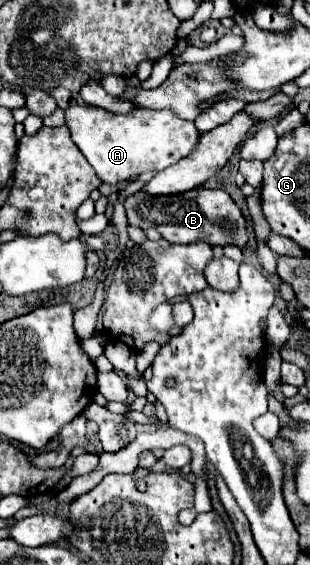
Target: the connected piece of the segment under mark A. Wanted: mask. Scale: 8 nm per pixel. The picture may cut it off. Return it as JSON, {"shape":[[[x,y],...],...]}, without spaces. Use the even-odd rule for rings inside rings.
{"shape":[[[71,107],[65,111],[67,127],[73,133],[75,145],[87,157],[105,183],[117,185],[131,177],[131,173],[163,171],[195,151],[199,131],[193,121],[179,119],[171,109],[143,109],[135,107],[127,115],[111,113],[99,107]]]}

